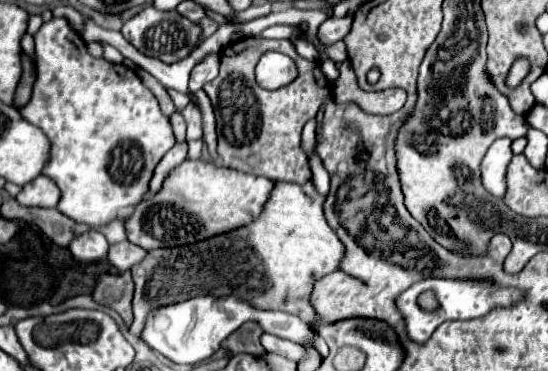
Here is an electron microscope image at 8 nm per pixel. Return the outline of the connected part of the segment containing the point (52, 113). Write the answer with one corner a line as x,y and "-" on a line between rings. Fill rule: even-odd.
53,17
41,25
35,33
35,59
37,79
33,83
33,93
19,113
49,135
51,153
43,175
53,179
61,189
57,209
89,227
107,225
117,217
117,209
133,207
143,199
155,165
175,145
169,119
159,111
155,95
141,83
133,69
91,57
83,37
71,29
67,19

